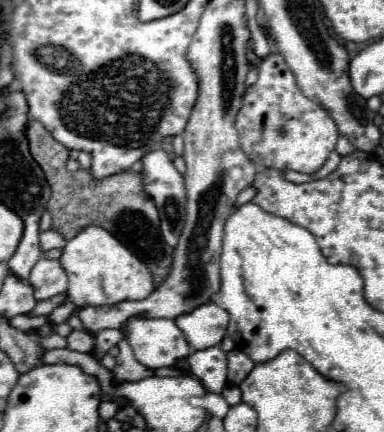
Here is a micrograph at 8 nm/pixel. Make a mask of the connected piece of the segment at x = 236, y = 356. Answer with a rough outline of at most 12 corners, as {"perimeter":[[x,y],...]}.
{"perimeter":[[242,350],[228,352],[228,380],[240,386],[254,362]]}

